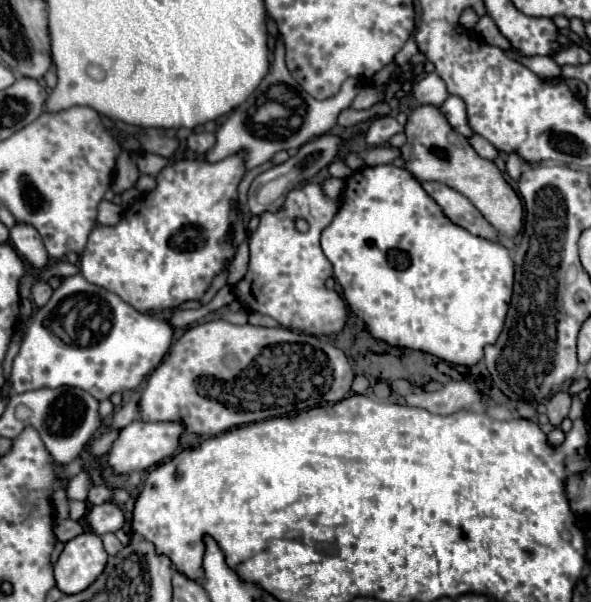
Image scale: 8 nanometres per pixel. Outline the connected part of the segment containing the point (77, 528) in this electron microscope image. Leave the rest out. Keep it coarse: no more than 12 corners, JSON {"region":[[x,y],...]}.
{"region":[[56,519],[54,537],[68,543],[84,531],[84,525],[72,519]]}

